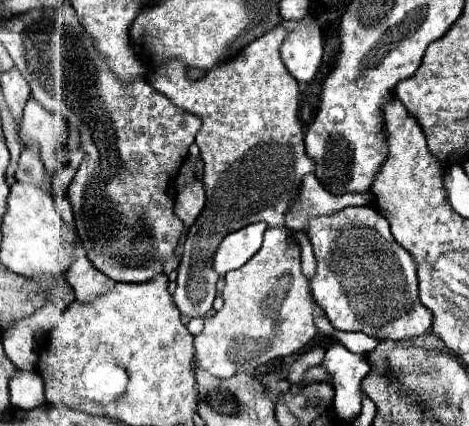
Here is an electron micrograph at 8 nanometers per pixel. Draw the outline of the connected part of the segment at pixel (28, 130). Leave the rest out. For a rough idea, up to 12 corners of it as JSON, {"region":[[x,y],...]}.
{"region":[[26,103],[18,125],[22,145],[38,149],[48,175],[44,189],[64,161],[66,123]]}

